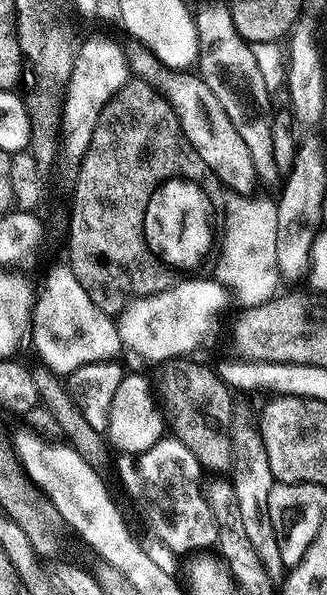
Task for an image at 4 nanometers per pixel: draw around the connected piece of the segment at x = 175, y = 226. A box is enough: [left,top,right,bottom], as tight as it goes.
[148,178,213,272]

